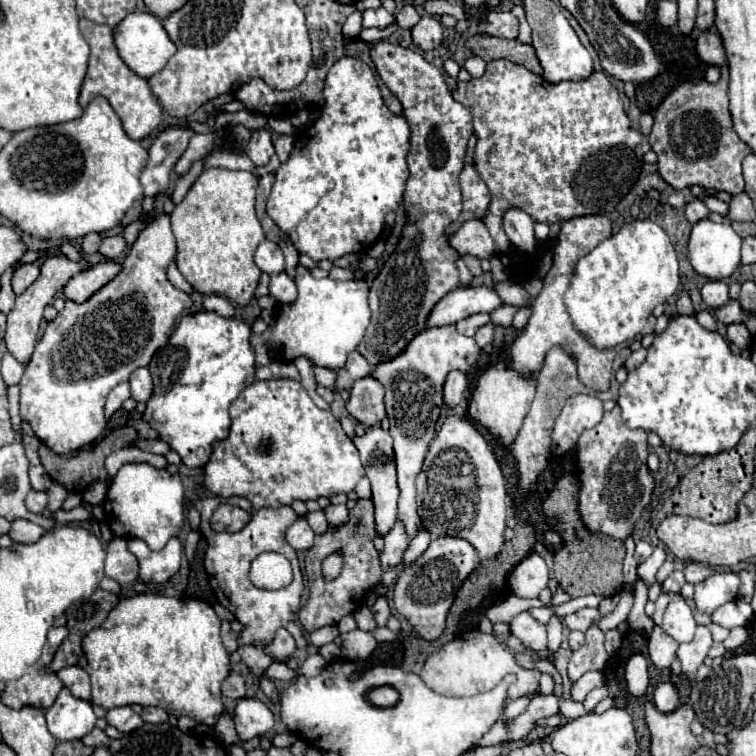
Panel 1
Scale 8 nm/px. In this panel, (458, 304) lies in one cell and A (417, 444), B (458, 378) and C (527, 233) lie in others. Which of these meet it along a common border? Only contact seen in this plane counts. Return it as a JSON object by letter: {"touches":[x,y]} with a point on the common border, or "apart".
{"A":{"touches":[441,325]},"B":"apart","C":"apart"}

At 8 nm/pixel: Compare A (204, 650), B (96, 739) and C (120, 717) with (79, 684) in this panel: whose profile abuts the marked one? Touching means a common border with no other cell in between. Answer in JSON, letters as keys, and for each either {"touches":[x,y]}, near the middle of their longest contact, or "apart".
{"A":{"touches":[90,682]},"B":"apart","C":"apart"}

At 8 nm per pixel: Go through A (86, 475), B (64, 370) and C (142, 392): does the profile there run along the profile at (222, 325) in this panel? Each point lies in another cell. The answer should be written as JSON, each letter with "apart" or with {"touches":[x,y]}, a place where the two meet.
{"A":{"touches":[150,425]},"B":{"touches":[168,339]},"C":{"touches":[152,384]}}

